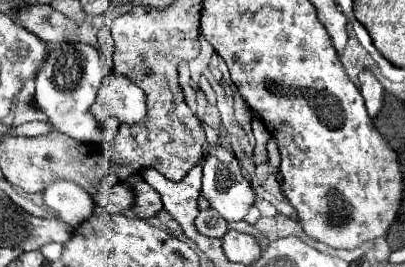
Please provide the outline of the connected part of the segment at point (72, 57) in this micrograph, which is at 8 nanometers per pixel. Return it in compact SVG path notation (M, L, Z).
M64 43L54 51L50 51L48 59L44 61L36 77L36 103L48 115L56 131L70 135L80 143L88 143L88 145L100 143L102 131L96 119L88 111L98 95L104 75L106 75L106 69L100 61L98 49L92 45Z

